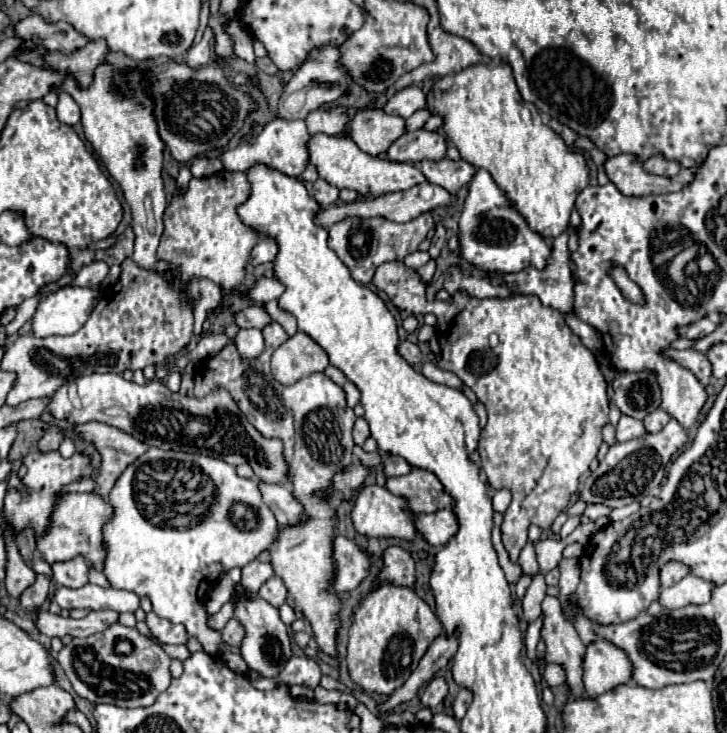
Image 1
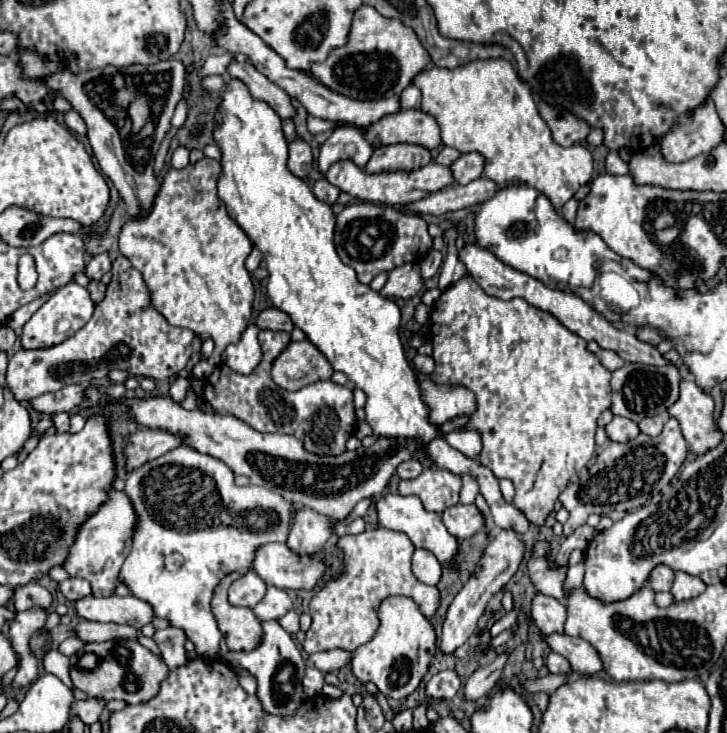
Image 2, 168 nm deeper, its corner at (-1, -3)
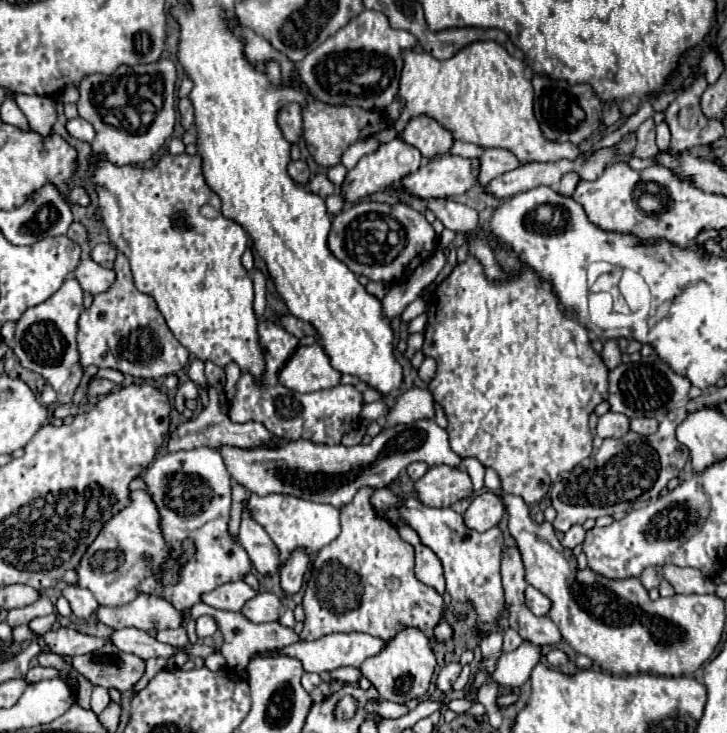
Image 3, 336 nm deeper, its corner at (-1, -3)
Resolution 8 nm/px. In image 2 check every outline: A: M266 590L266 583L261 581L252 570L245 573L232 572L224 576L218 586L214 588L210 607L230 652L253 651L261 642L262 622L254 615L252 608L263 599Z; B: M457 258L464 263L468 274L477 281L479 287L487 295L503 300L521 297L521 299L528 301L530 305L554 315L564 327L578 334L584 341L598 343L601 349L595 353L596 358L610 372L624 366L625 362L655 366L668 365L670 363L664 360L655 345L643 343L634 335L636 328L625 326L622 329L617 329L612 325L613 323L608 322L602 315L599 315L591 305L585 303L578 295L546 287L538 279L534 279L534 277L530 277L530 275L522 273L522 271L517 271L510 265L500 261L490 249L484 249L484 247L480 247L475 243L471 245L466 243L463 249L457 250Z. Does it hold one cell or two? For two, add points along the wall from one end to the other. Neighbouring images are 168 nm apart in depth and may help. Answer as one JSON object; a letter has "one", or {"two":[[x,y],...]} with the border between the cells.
{"A":{"two":[[244,573],[227,588],[226,595],[227,600],[231,604],[251,608]]},"B":{"two":[[601,348],[615,351],[625,361]]}}

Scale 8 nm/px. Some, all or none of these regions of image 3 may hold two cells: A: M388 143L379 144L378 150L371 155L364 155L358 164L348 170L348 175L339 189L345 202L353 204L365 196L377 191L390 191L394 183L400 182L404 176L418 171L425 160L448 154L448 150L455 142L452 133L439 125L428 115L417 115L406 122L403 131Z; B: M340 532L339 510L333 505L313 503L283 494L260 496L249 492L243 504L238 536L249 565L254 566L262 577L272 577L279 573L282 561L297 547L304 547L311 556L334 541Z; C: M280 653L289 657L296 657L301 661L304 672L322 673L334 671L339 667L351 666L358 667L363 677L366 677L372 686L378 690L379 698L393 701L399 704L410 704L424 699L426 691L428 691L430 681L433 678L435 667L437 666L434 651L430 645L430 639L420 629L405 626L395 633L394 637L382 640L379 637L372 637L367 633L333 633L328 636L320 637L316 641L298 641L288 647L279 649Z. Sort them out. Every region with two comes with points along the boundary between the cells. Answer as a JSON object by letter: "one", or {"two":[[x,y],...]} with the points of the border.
{"A":{"two":[[398,138],[411,144],[424,160]]},"B":{"two":[[246,501],[246,510],[249,516],[263,528],[277,548],[279,557],[282,560]]},"C":{"two":[[385,640],[383,646],[360,667]]}}

